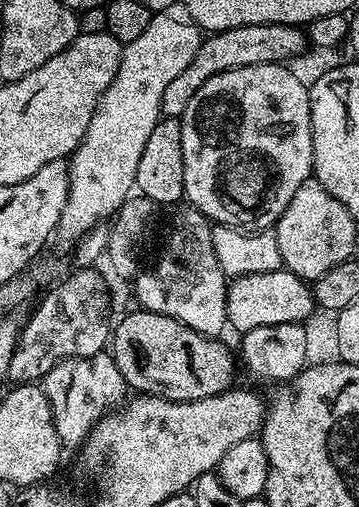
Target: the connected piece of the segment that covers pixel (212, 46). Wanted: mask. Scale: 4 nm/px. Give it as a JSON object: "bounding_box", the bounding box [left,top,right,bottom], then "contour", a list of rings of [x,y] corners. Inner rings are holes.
{"bounding_box":[162,24,306,117],"contour":[[[244,24],[238,28],[206,35],[199,50],[195,50],[195,58],[191,58],[190,64],[168,84],[163,93],[162,117],[182,116],[187,110],[187,102],[195,98],[195,90],[199,90],[199,86],[203,86],[203,82],[207,82],[207,78],[215,74],[252,64],[284,64],[292,55],[303,55],[306,51],[306,33],[296,24]],[[177,92],[181,97],[173,108],[173,99]]]}

